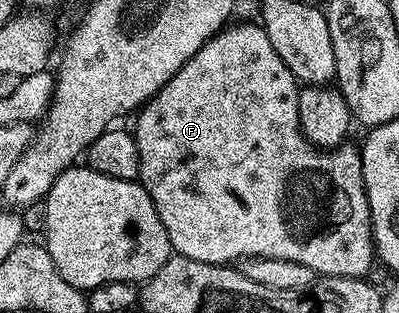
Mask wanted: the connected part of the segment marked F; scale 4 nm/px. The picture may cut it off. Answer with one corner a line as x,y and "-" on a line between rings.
232,22
211,36
211,40
200,49
172,79
161,88
155,96
143,104
137,112
133,134
137,141
139,153
138,182
149,193
157,213
161,217
161,225
165,225
165,233
171,242
174,254
184,255
193,261
202,263
234,264
244,259
264,259
273,257
281,261
297,261
297,265
309,265
316,276
332,279
362,279
368,273
371,262
376,262
375,240
371,237
371,214
367,190
363,184
363,156
360,148
340,145
334,149
320,149
303,136
299,128
299,88
295,74
285,65
273,49
273,41
269,41
267,31
258,22

